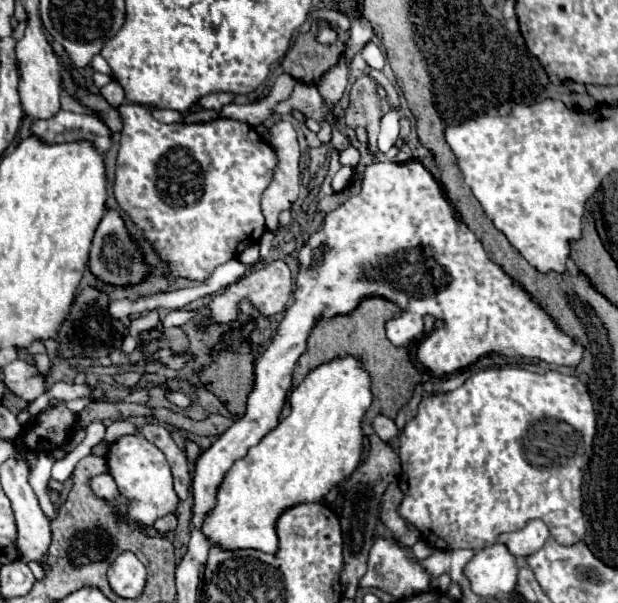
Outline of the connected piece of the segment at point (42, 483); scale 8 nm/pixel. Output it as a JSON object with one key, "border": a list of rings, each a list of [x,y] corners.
{"border":[[[44,452],[36,466],[32,468],[32,474],[30,474],[30,486],[32,490],[36,492],[38,500],[40,500],[40,506],[44,510],[44,514],[52,520],[56,510],[54,510],[54,504],[50,502],[50,496],[48,496],[48,480],[50,480],[50,470],[52,470],[52,464],[54,464],[54,456],[50,452]]]}

